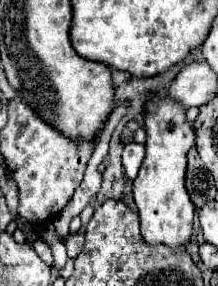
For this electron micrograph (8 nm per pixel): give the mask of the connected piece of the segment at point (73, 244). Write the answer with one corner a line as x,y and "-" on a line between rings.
70,235
66,239
66,249
68,249
68,257
76,257
80,251
82,251
82,245
84,245
84,235

